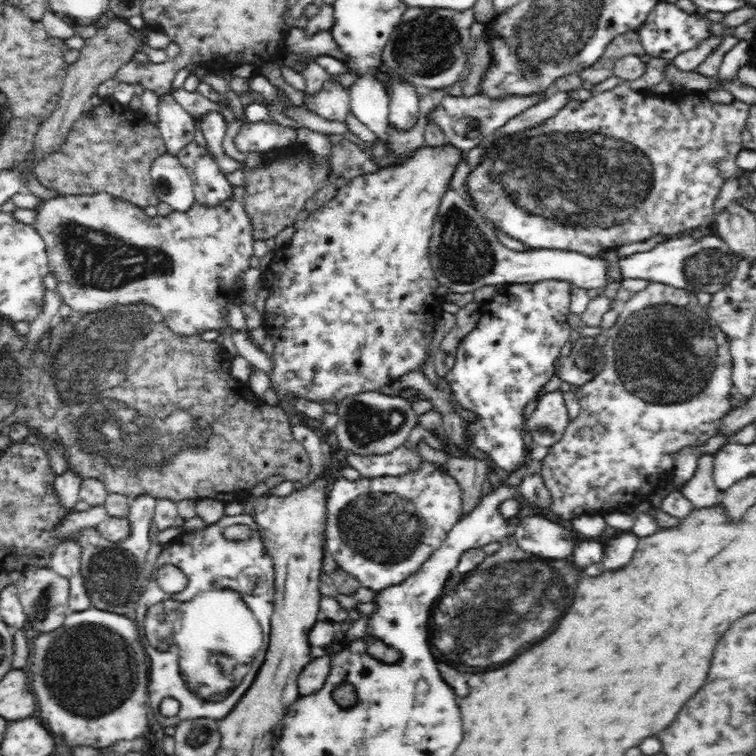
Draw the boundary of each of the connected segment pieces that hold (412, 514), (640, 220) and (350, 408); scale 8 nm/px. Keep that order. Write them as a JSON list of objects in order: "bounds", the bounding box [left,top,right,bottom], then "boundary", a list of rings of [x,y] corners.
[{"bounds":[325,461,462,592],"boundary":[[[426,461],[416,474],[378,478],[361,476],[355,481],[340,477],[330,489],[326,508],[329,509],[325,532],[327,551],[334,557],[338,568],[354,576],[361,587],[380,592],[401,584],[423,568],[426,560],[441,547],[452,527],[462,518],[462,497],[456,480],[444,468]]]},{"bounds":[463,81,749,257],"boundary":[[[623,81],[622,84],[614,87],[612,84],[607,88],[606,92],[592,96],[589,100],[584,100],[584,102],[579,102],[572,100],[568,104],[564,105],[562,109],[558,110],[558,113],[555,116],[548,117],[546,120],[543,120],[538,127],[526,130],[525,132],[520,132],[519,134],[514,134],[513,136],[506,136],[505,138],[500,138],[500,141],[497,141],[497,144],[494,144],[494,147],[490,150],[490,153],[486,154],[482,158],[482,162],[470,171],[466,182],[463,184],[463,189],[468,192],[470,197],[474,199],[473,207],[481,212],[482,217],[485,221],[493,224],[493,227],[504,231],[506,235],[512,237],[512,239],[518,240],[518,242],[528,246],[530,249],[558,249],[563,251],[572,251],[572,252],[581,252],[585,253],[586,256],[598,257],[598,254],[602,250],[606,249],[617,249],[617,247],[622,246],[623,244],[630,244],[632,242],[642,242],[647,238],[652,238],[652,236],[660,235],[670,235],[670,234],[680,234],[684,230],[690,230],[698,228],[698,226],[711,226],[715,220],[714,214],[714,203],[716,202],[716,197],[720,192],[720,188],[724,186],[724,182],[732,176],[736,176],[736,171],[738,166],[734,163],[736,160],[739,151],[742,150],[741,142],[741,133],[745,128],[747,117],[749,116],[749,106],[745,104],[744,101],[735,100],[731,104],[713,104],[705,98],[705,94],[696,94],[695,92],[679,92],[678,94],[670,94],[665,97],[657,97],[650,95],[644,91],[634,91],[632,88],[629,88],[629,84],[626,81]]]},{"bounds":[334,391,417,455],"boundary":[[[368,391],[345,396],[337,404],[338,423],[334,428],[339,445],[352,455],[385,455],[404,444],[417,422],[410,404],[410,397],[384,395],[379,391]]]}]

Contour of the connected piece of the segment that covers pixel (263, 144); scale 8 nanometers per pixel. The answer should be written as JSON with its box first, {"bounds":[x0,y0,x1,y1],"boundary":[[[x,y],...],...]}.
{"bounds":[234,122,297,153],"boundary":[[[248,122],[242,124],[240,132],[234,138],[234,145],[241,153],[266,153],[280,150],[297,144],[297,130],[283,128],[278,123],[264,124],[264,126],[250,126]]]}

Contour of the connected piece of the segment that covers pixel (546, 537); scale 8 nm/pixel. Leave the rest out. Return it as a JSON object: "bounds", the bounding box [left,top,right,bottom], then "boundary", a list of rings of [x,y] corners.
{"bounds":[514,514,576,559],"boundary":[[[537,514],[516,520],[514,535],[524,555],[534,554],[543,559],[569,559],[576,546],[572,530]]]}

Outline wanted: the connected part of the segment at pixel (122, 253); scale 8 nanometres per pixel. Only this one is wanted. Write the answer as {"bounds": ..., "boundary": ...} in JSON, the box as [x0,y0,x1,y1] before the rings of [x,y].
{"bounds":[34,182,274,374],"boundary":[[[236,182],[231,195],[227,197],[226,201],[216,206],[202,205],[200,202],[195,201],[191,205],[191,208],[186,212],[179,212],[173,210],[168,216],[154,216],[151,218],[147,216],[141,207],[132,204],[126,204],[126,202],[112,196],[105,192],[91,193],[90,195],[60,195],[58,197],[43,200],[35,208],[38,208],[37,221],[34,227],[37,229],[38,234],[43,238],[46,243],[46,252],[49,256],[50,272],[54,274],[57,280],[56,290],[60,293],[61,300],[71,306],[73,313],[76,317],[83,316],[85,314],[96,313],[98,311],[104,311],[108,308],[112,309],[114,304],[120,304],[120,306],[126,306],[129,304],[144,303],[156,307],[165,318],[165,323],[176,334],[182,336],[194,336],[207,330],[217,330],[220,334],[229,336],[229,339],[233,339],[238,350],[238,355],[246,358],[251,366],[254,366],[258,370],[270,374],[272,368],[274,368],[274,361],[272,357],[267,356],[260,347],[258,347],[252,337],[250,337],[247,330],[232,329],[228,320],[220,318],[224,314],[224,306],[230,302],[228,294],[234,292],[234,278],[236,276],[242,276],[248,268],[250,268],[250,258],[254,256],[254,237],[253,237],[253,221],[249,216],[249,213],[245,210],[245,196],[246,189]]]}

